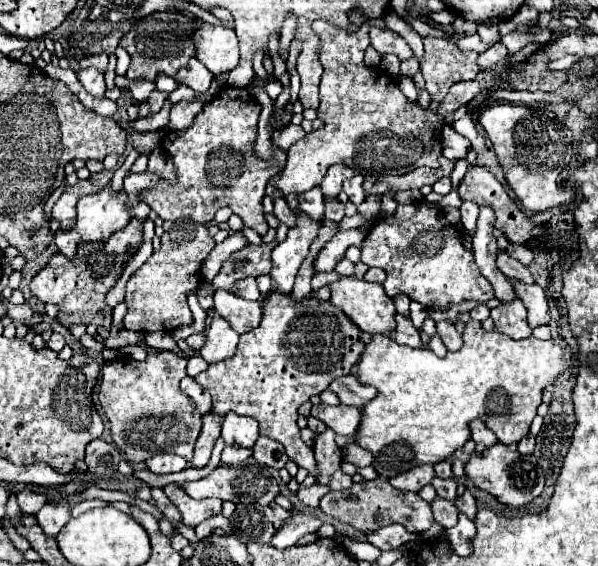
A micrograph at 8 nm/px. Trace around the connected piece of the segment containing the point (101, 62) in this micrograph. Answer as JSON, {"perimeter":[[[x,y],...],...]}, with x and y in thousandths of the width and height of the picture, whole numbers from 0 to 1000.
{"perimeter":[[[156,95],[156,99],[145,99],[145,102],[139,102],[132,113],[135,113],[139,120],[159,117],[159,120],[166,120],[169,127],[176,127],[176,124],[179,124],[179,95]]]}

